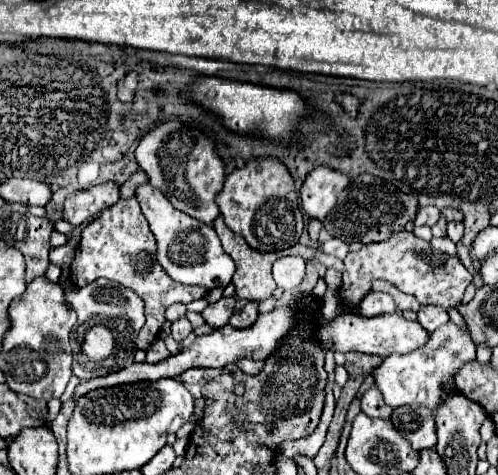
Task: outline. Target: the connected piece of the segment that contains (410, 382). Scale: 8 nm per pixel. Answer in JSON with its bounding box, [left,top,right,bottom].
[372,321,476,409]

